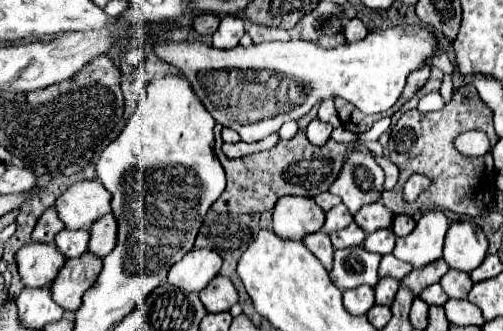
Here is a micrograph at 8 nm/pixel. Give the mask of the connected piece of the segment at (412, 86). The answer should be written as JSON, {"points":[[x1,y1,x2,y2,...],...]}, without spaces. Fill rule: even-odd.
{"points":[[428,64,421,67,421,69,417,69,417,71,413,71,413,73,407,77,404,90,395,105,393,105,387,113,383,113,383,115,393,115,399,107,402,107,407,101,409,101,419,90,419,87,423,87,423,85,426,84,430,77,430,72,431,66]]}

